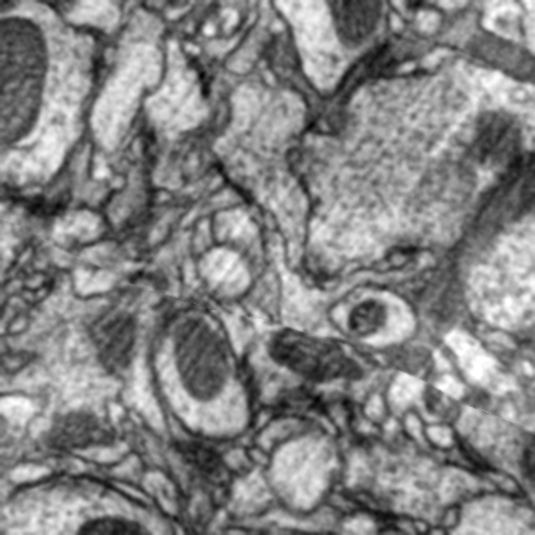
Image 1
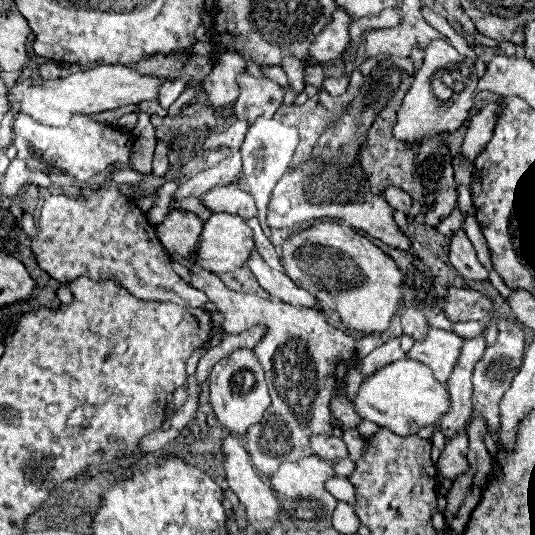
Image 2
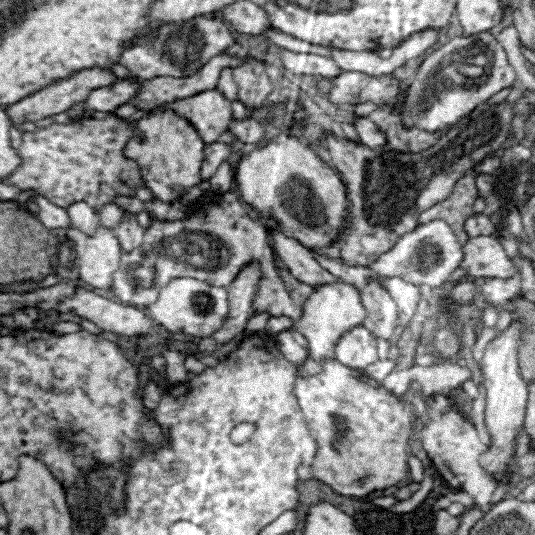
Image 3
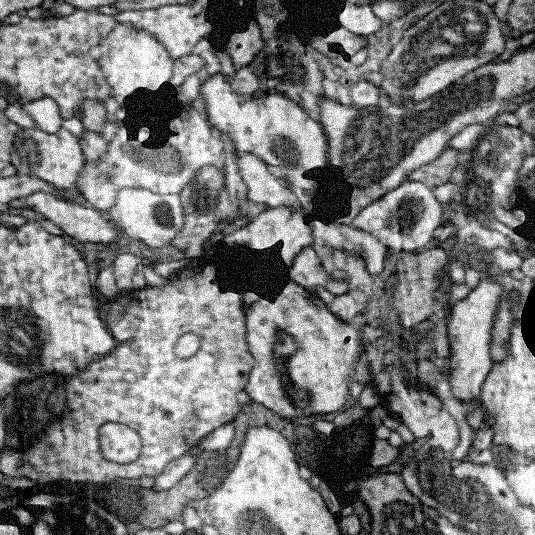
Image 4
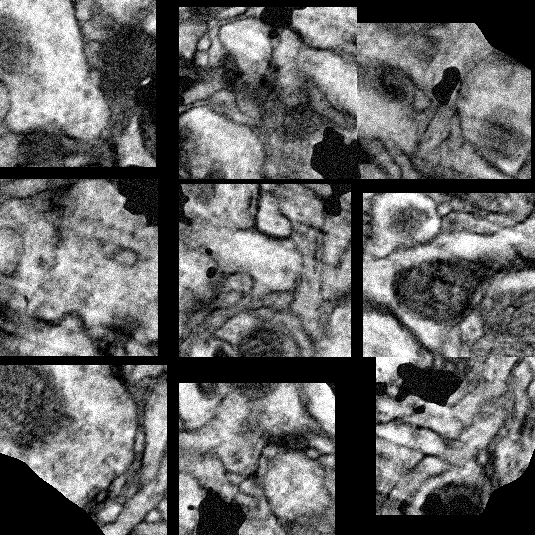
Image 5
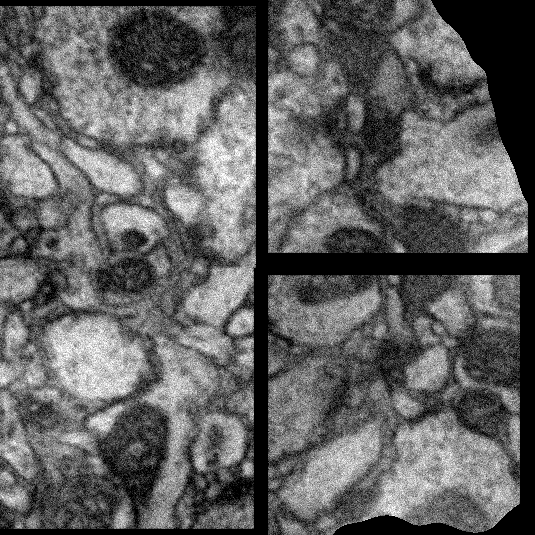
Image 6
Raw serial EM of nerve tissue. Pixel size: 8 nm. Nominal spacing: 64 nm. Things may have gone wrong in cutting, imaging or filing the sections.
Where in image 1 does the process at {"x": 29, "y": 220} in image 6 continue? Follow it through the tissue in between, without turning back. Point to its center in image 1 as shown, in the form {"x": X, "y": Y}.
{"x": 363, "y": 428}

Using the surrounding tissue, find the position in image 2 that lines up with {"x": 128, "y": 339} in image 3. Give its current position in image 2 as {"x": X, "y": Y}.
{"x": 212, "y": 457}

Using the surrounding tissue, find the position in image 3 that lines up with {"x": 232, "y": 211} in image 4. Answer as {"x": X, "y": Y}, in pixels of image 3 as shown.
{"x": 276, "y": 297}

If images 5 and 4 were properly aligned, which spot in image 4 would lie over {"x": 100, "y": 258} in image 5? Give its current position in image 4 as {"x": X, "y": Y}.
{"x": 171, "y": 364}

